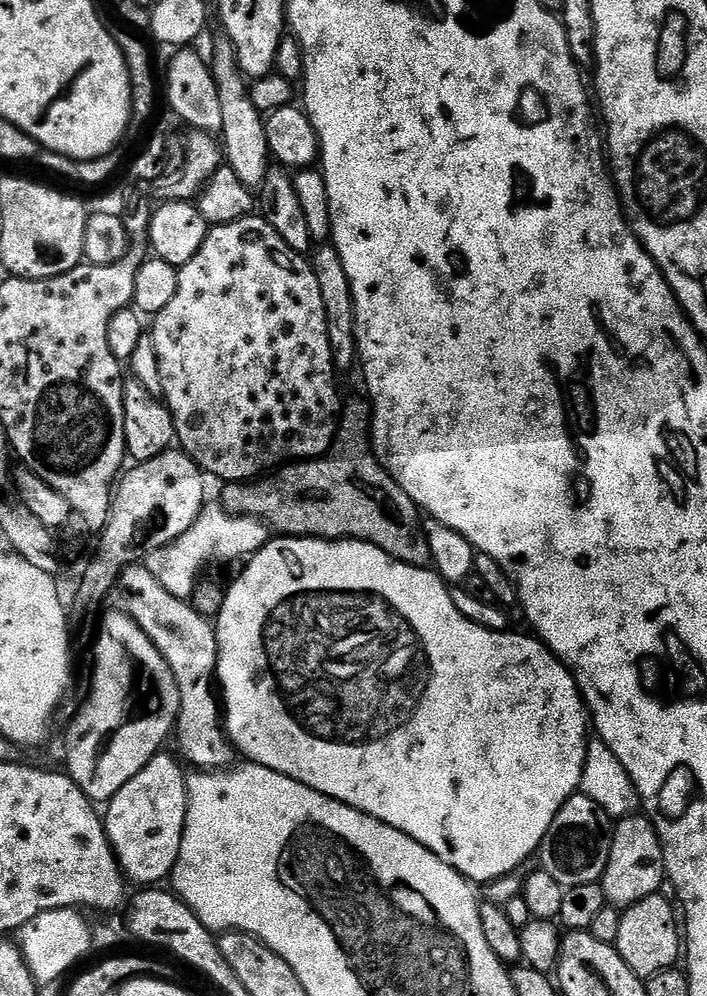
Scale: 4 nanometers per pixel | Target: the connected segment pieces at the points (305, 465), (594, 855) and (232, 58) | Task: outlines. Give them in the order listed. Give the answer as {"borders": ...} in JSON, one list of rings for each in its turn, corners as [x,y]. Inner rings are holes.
{"borders":[[[[367,399],[343,401],[338,412],[336,435],[332,446],[321,456],[310,460],[298,460],[277,467],[271,474],[265,474],[247,482],[228,482],[218,497],[218,503],[234,516],[254,516],[268,525],[280,536],[298,536],[310,540],[360,540],[373,544],[390,558],[409,564],[414,570],[424,570],[432,563],[430,546],[424,537],[422,513],[415,502],[403,492],[380,465],[370,443],[372,426],[372,405]]],[[[583,794],[571,796],[562,806],[562,810],[558,810],[554,822],[550,822],[550,830],[546,830],[542,838],[538,853],[539,867],[546,874],[550,874],[550,878],[555,878],[564,889],[598,884],[610,858],[611,841],[612,828],[606,810],[602,810],[598,802]]],[[[223,47],[210,56],[212,80],[216,84],[218,102],[222,106],[222,130],[218,133],[222,141],[222,156],[227,168],[238,174],[239,181],[244,183],[245,187],[256,190],[270,170],[270,153],[264,129],[265,117],[254,106],[235,52],[231,47]]]]}

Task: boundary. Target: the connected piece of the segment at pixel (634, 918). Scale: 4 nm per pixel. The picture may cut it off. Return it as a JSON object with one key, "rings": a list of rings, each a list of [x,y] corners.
{"rings":[[[657,894],[650,898],[642,898],[642,902],[623,909],[614,947],[621,958],[641,978],[650,977],[658,970],[673,967],[679,961],[676,960],[679,956],[681,959],[682,928],[678,923],[677,909],[673,901],[669,900],[664,897],[664,894]]]}

